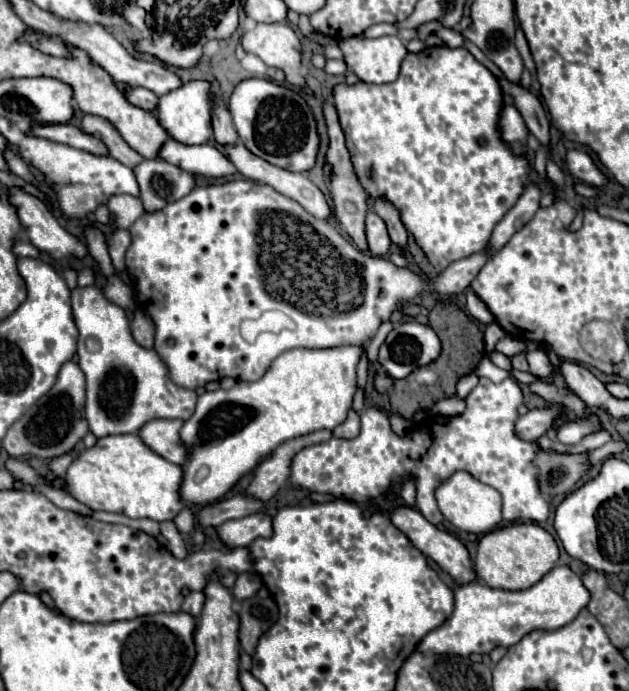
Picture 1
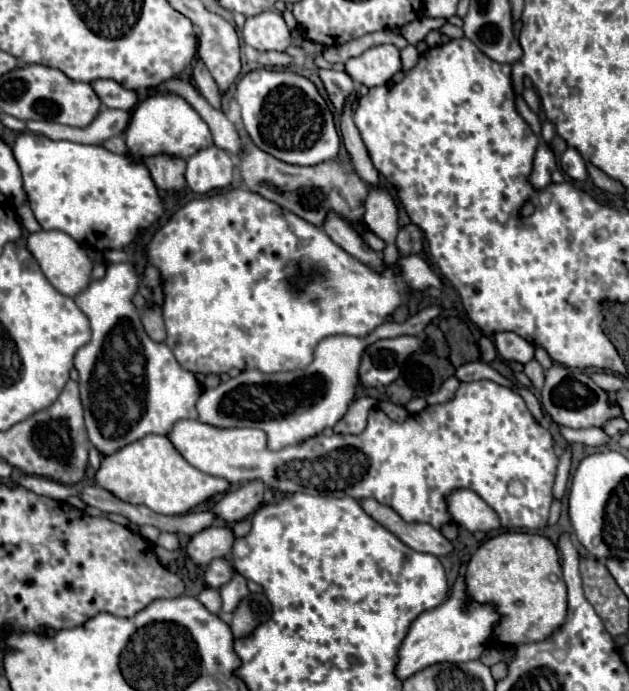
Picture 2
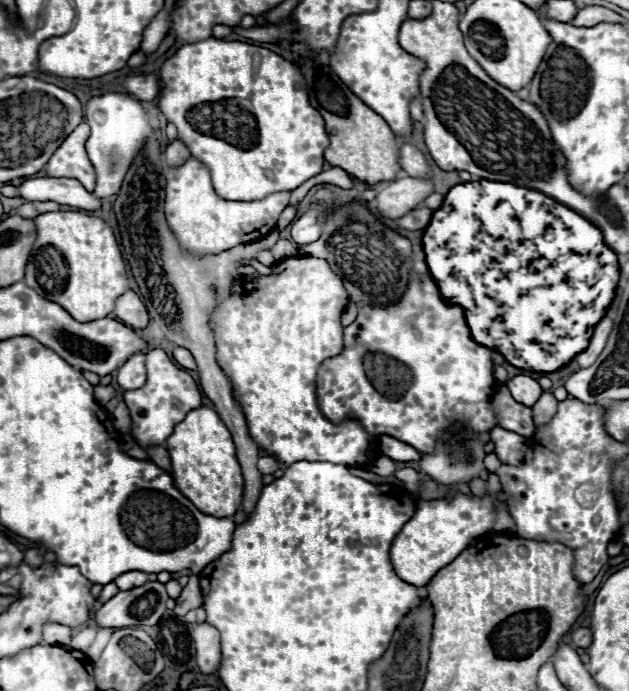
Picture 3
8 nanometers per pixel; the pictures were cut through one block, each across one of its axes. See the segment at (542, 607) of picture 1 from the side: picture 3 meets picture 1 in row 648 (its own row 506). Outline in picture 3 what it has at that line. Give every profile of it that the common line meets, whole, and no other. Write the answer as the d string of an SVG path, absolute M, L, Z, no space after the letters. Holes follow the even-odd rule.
M456 494L450 502L420 500L416 514L404 524L390 548L390 560L394 560L396 576L416 588L426 586L440 568L450 564L462 550L472 546L486 530L490 530L494 520L494 500L488 494L484 498Z

